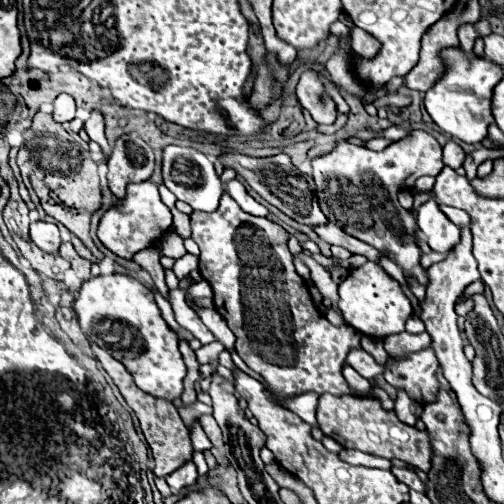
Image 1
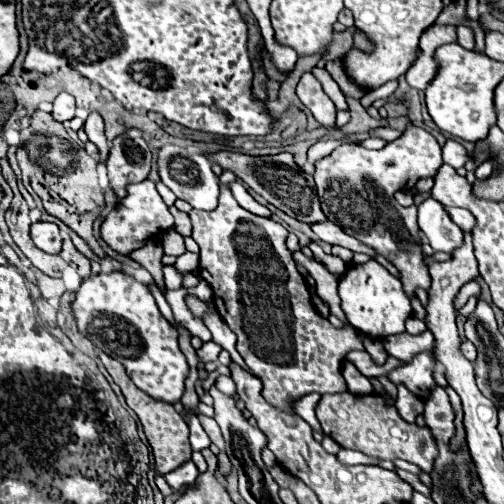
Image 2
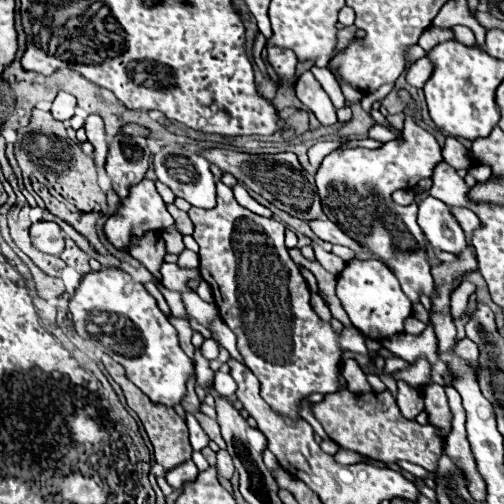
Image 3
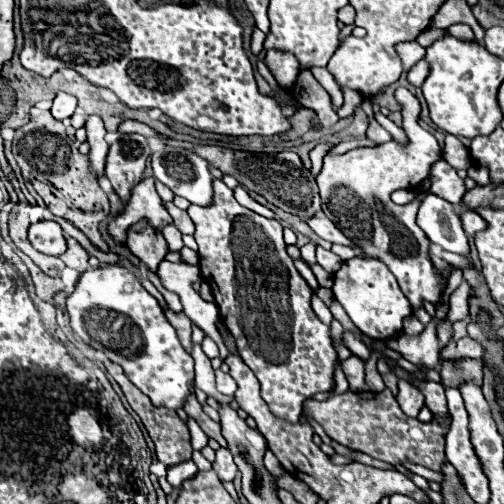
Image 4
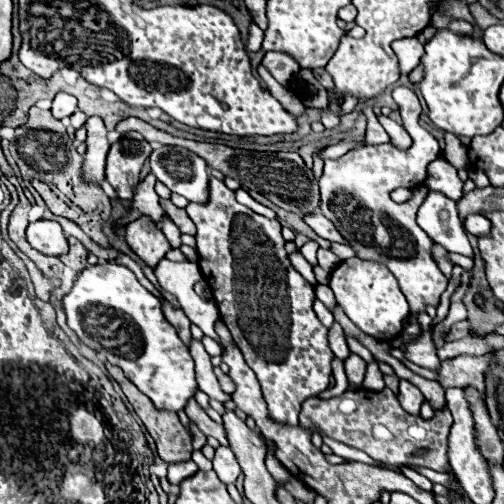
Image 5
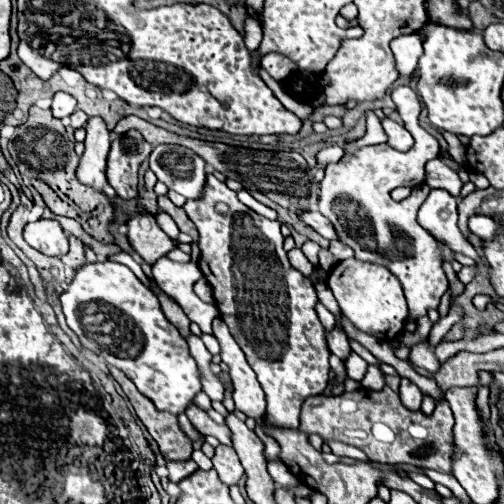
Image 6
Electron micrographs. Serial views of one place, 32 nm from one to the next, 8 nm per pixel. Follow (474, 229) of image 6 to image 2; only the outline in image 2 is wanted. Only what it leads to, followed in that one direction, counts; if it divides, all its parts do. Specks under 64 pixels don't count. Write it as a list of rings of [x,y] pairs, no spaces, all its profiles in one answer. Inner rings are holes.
[[[446,208],[446,212],[448,212],[448,216],[452,216],[452,222],[454,224],[458,224],[462,230],[472,230],[472,226],[474,226],[474,218],[472,218],[472,214],[468,212],[468,210],[462,210],[462,208]]]

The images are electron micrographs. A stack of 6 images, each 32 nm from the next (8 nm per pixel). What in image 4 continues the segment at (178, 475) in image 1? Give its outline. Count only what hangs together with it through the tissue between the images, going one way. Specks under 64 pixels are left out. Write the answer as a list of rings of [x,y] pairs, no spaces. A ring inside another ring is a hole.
[[[186,460],[182,464],[176,464],[172,468],[168,468],[168,482],[174,486],[174,488],[180,488],[184,480],[190,480],[194,478],[198,472],[196,464],[192,460]]]

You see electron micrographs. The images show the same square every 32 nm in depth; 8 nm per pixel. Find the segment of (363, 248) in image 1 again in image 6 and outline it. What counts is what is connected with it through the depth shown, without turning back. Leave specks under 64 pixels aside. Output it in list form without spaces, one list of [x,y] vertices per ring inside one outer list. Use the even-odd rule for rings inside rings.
[[[316,210],[302,212],[300,218],[302,218],[310,228],[314,228],[320,236],[324,236],[326,240],[340,240],[340,238],[336,236],[336,230],[332,228],[332,224],[330,224],[330,222],[328,222],[320,212],[316,212]]]

